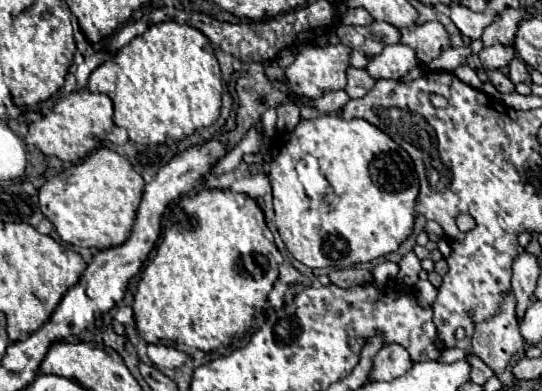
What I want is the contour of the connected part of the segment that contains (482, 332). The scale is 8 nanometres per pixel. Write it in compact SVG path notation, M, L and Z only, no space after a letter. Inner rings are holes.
M510 290L504 294L498 314L494 314L490 320L476 324L472 352L482 358L496 374L500 374L522 346L524 344L518 332L516 316L516 296Z

